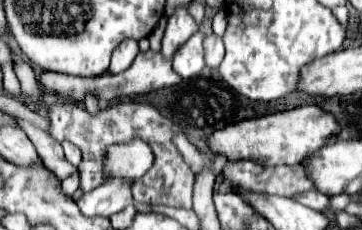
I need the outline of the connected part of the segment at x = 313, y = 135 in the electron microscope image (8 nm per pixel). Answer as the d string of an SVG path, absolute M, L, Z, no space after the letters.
M301 105L295 109L263 115L257 119L245 119L235 125L227 125L225 129L215 131L209 137L211 151L225 155L227 159L249 159L261 165L297 165L307 159L307 155L313 155L321 147L327 145L331 137L337 137L341 133L339 121L323 111L317 105Z

